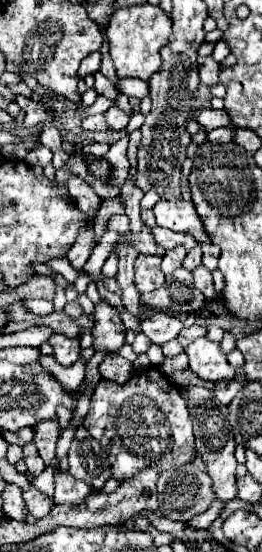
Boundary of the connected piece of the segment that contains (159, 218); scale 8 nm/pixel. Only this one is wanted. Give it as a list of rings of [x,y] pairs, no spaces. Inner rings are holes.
[[[182,198],[176,200],[158,200],[156,206],[152,208],[154,216],[156,216],[156,224],[174,232],[184,232],[190,234],[192,238],[198,240],[198,244],[206,244],[210,242],[204,226],[202,226],[202,218],[196,214],[194,204]]]

